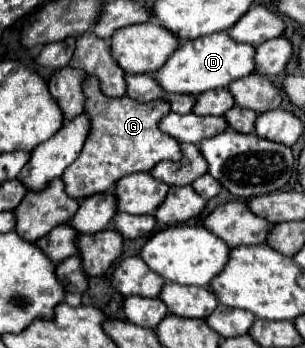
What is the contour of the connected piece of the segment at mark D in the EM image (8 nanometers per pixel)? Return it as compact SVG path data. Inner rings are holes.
M212 33L206 37L198 37L194 41L186 41L180 45L166 65L154 73L156 81L168 91L168 93L190 93L190 95L200 95L210 89L218 87L228 87L232 81L242 79L250 75L256 69L254 63L254 53L256 49L248 43L236 43L228 33Z

